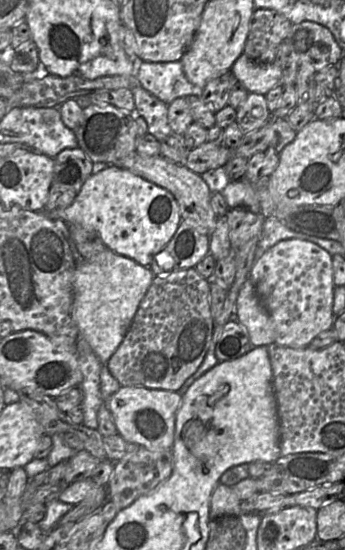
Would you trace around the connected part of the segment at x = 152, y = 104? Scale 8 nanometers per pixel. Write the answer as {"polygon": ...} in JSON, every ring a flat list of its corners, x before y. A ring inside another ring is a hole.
{"polygon":[[141,86,130,88,135,101,134,115,143,117,148,126,148,133,153,135,159,142,172,134,168,124,168,105]]}

